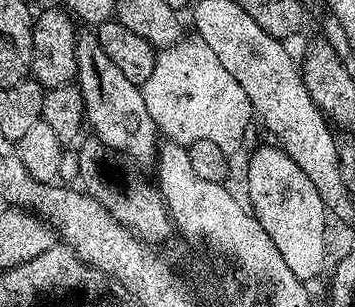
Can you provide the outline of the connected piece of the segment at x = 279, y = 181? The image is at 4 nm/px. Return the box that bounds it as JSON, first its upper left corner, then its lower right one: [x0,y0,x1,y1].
[246,144,328,279]

